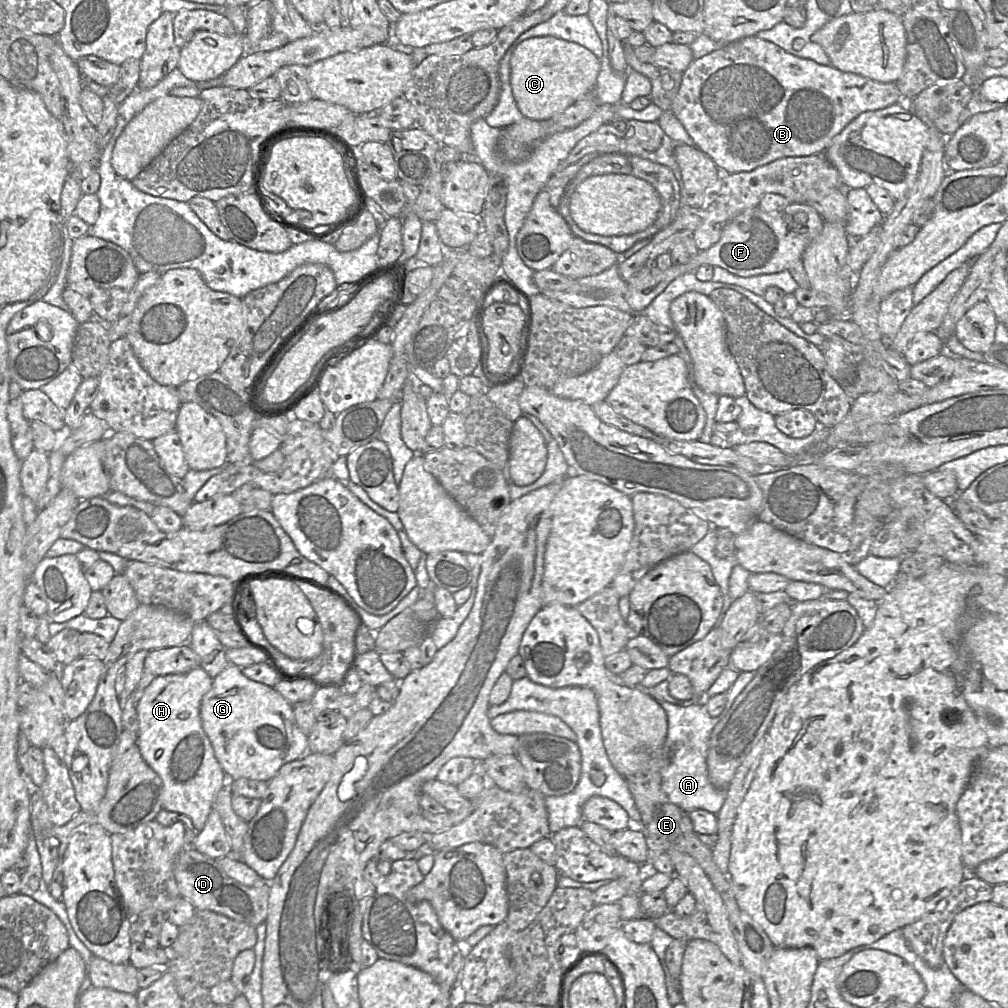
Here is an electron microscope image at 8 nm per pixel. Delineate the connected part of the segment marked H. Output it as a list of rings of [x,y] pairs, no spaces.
[[[201,667],[185,674],[159,675],[136,705],[137,745],[143,760],[162,780],[162,808],[188,817],[196,832],[204,828],[217,793],[229,780],[214,756],[200,718],[201,701],[212,680]]]

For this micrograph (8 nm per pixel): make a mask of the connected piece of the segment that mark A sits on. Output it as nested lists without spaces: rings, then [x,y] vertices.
[[[659,701],[667,715],[667,735],[664,743],[669,765],[662,771],[662,790],[669,800],[690,813],[701,809],[717,814],[725,801],[726,790],[716,788],[710,781],[707,768],[707,752],[712,730],[720,718],[709,716],[704,702],[678,706]]]

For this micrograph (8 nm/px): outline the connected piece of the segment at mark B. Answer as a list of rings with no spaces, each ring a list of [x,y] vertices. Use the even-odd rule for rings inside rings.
[[[751,36],[721,45],[716,51],[702,58],[694,59],[683,73],[679,91],[670,111],[692,138],[694,146],[709,156],[723,174],[732,174],[751,171],[780,158],[825,154],[833,138],[861,113],[884,109],[901,101],[902,96],[896,83],[881,83],[855,73],[842,72],[832,65],[824,66],[809,59],[793,56],[772,42]]]

